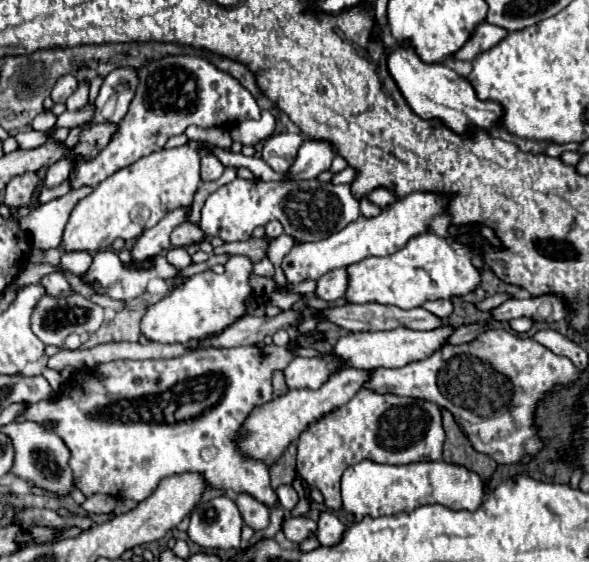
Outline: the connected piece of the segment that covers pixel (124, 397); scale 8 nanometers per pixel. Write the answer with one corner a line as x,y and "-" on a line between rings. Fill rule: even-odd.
244,346
224,352
216,348
208,348
208,352
186,352
180,358
168,360
114,360
96,366
92,372
78,372
70,380
74,386
68,396
56,396
52,404
30,404
16,420
58,422
56,434
72,452
70,464
76,476
76,486
84,496
100,492
142,502
156,492
160,480
174,474
196,472
202,476
206,488
232,490
234,494
246,492
268,508
274,508
278,496
270,486
268,464
244,456
238,450
238,434
254,408
274,400
272,374
274,370
284,370
292,358
294,350
288,350
288,346
268,346
264,352
256,346
-
94,372
104,372
106,380
100,382

